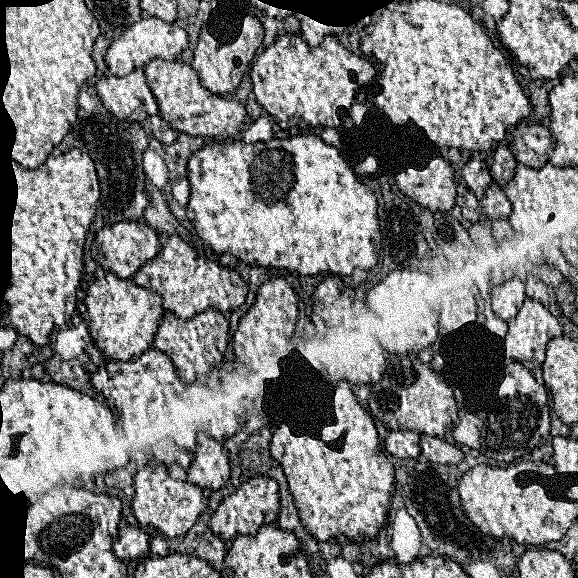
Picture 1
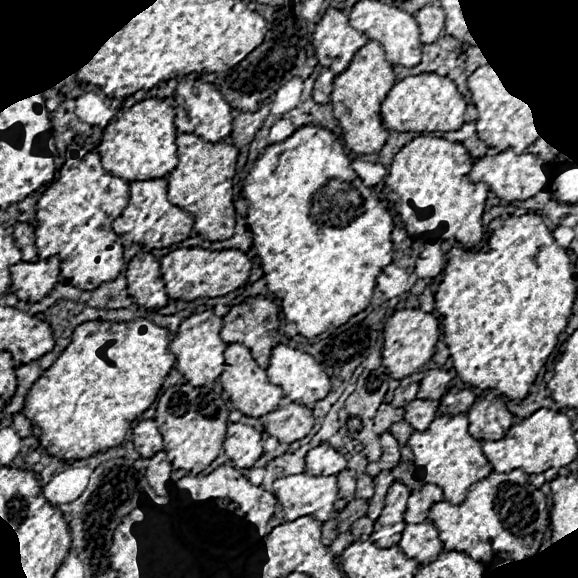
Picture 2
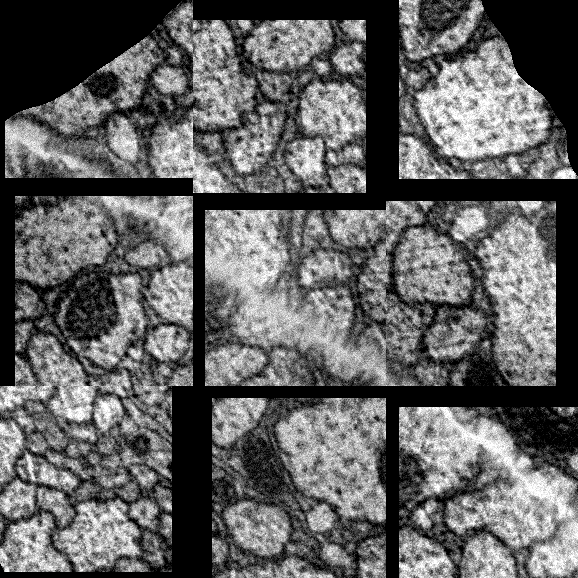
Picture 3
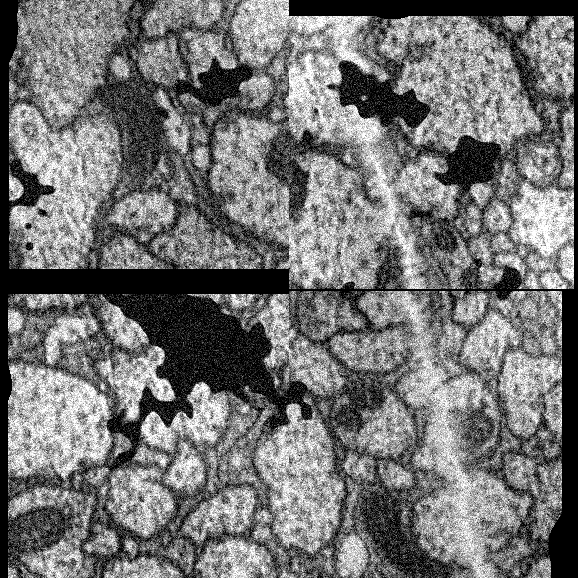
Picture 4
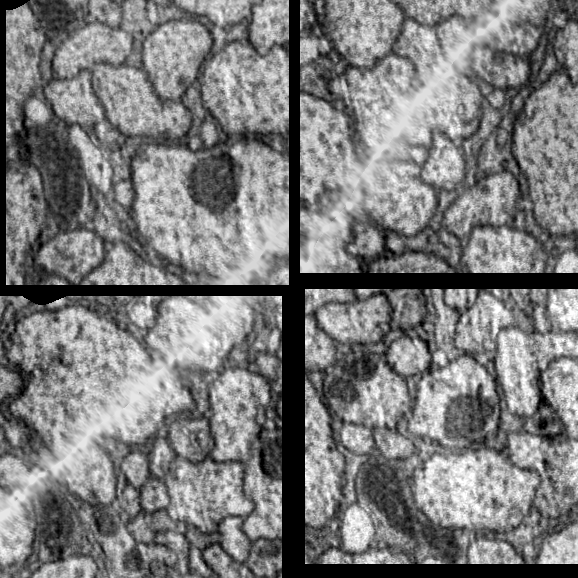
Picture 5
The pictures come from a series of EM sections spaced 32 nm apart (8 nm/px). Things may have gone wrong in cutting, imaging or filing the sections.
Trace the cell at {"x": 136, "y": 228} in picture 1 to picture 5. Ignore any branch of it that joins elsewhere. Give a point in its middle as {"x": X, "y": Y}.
{"x": 74, "y": 254}

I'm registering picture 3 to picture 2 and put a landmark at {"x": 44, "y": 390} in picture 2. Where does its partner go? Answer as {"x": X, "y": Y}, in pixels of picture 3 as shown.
{"x": 195, "y": 157}

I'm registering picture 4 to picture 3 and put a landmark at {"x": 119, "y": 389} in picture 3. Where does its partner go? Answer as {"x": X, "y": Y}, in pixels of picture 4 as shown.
{"x": 447, "y": 325}

